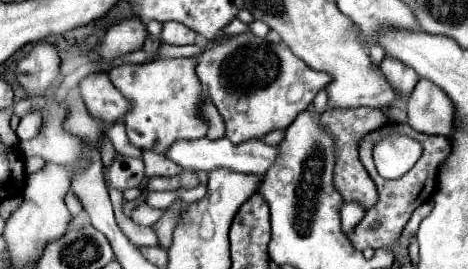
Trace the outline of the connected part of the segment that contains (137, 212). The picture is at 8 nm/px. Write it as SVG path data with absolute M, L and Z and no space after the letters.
M140 203L138 207L134 207L132 209L132 213L130 213L130 217L132 217L132 221L134 223L138 223L138 225L154 225L160 217L164 215L164 211L160 211L160 209L152 209L152 207L148 207L146 203Z

